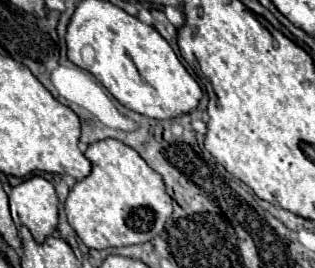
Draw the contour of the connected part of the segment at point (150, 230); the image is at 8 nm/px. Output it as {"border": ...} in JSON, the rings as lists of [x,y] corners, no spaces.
{"border":[[[104,139],[92,143],[84,155],[92,163],[92,173],[70,189],[70,195],[64,205],[68,223],[84,241],[84,245],[92,249],[124,247],[124,245],[152,241],[158,233],[162,233],[164,223],[172,215],[172,197],[166,193],[166,185],[162,177],[154,169],[150,169],[150,165],[146,165],[140,153],[118,139]]]}

